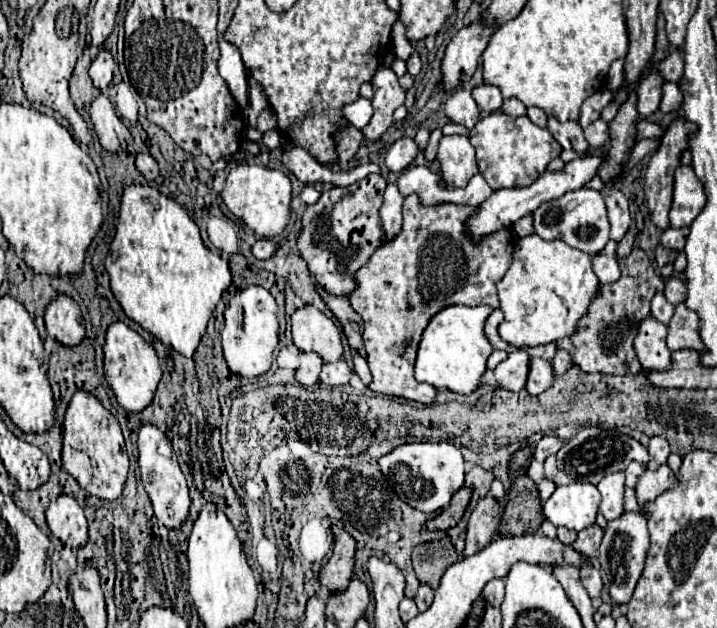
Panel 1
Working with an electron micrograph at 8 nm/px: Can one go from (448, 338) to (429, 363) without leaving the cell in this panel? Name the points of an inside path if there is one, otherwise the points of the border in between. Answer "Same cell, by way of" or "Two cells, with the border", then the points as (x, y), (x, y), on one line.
Same cell, by way of (432, 347)

